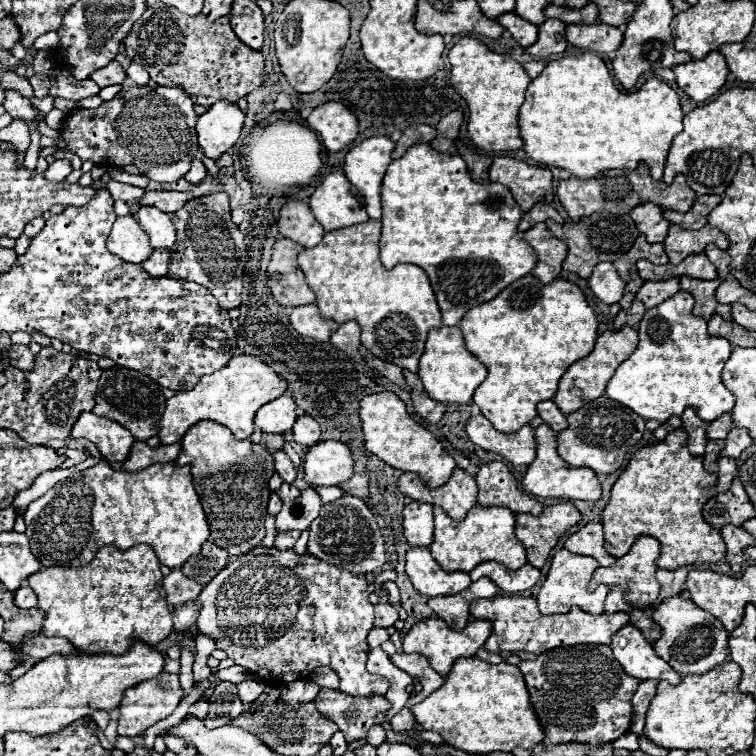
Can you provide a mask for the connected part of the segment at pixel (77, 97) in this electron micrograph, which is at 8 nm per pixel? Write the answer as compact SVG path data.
M57 71L55 77L51 77L51 89L49 95L53 97L63 97L63 99L73 99L73 101L81 101L85 97L95 97L99 95L99 85L95 85L95 81L85 79L85 81L77 81L73 79L73 75L69 71Z

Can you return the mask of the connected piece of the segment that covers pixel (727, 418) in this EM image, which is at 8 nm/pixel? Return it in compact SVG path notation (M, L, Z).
M731 413L721 415L717 421L711 421L707 427L707 437L709 439L725 439L727 433L733 429L733 421L731 421Z

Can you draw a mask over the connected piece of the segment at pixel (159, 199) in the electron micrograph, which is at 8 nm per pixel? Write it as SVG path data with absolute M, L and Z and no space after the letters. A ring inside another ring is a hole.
M147 191L141 199L141 205L151 205L165 213L175 213L189 199L193 199L189 193L179 193L179 191Z

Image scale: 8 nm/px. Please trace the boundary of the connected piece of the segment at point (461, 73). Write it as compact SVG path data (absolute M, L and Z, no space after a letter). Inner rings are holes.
M461 37L453 45L449 51L449 63L451 83L469 105L467 131L473 143L483 151L521 149L523 139L519 133L517 117L525 101L527 85L531 83L531 77L525 73L523 65L511 57L491 51L475 37Z

